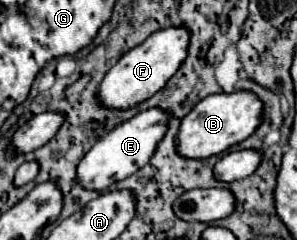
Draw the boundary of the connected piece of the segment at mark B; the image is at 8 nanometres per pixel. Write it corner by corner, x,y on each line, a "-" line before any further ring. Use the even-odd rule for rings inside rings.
234,90
230,94
220,92
198,102
192,112
182,120
178,152
186,158
210,158
222,154
234,144
246,140
264,120
264,102
248,90

